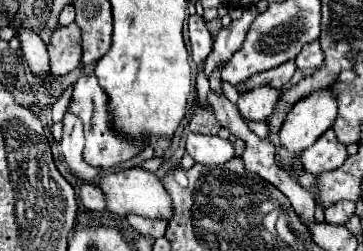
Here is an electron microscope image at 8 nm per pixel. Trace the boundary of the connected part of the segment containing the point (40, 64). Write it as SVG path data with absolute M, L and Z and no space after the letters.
M16 28L18 32L18 40L22 44L22 52L26 56L26 62L30 64L32 72L38 74L42 80L44 80L44 86L50 82L50 72L48 72L48 54L46 54L46 48L44 48L44 42L38 34L34 34L32 30L22 30L22 28Z

